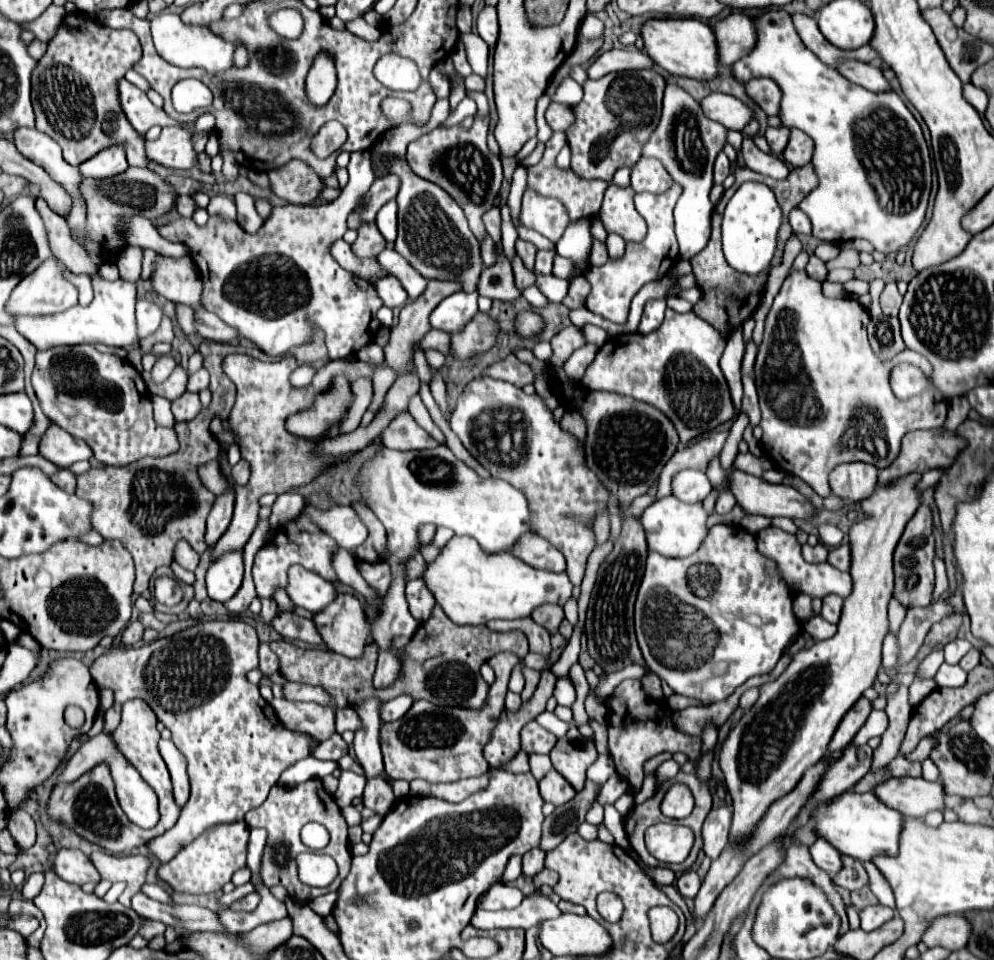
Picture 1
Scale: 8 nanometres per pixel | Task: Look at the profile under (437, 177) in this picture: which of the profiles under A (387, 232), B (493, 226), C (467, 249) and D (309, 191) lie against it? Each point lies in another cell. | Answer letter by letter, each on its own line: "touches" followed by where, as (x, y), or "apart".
A: apart
B: touches (483, 221)
C: touches (449, 196)
D: apart

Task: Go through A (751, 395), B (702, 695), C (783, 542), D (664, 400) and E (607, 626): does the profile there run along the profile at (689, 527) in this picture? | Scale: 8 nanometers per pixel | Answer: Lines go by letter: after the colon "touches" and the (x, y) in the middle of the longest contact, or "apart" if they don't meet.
A: apart
B: touches (681, 557)
C: apart
D: apart
E: touches (644, 533)

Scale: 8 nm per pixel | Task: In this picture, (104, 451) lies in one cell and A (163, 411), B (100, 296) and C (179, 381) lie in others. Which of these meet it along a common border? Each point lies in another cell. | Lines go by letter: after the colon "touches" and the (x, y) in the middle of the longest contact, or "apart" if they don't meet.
A: touches (155, 419)
B: touches (67, 344)
C: touches (145, 383)

